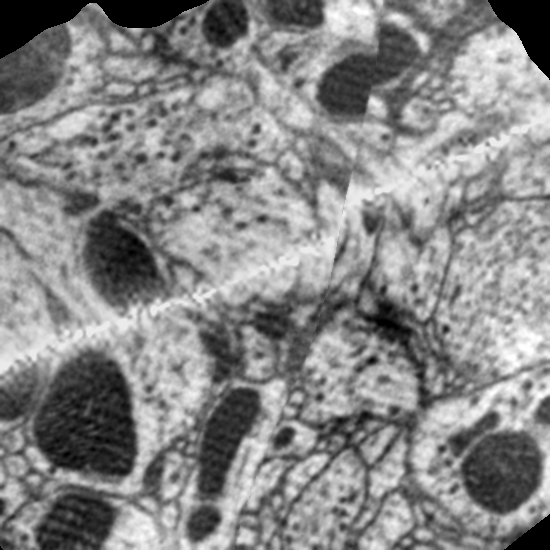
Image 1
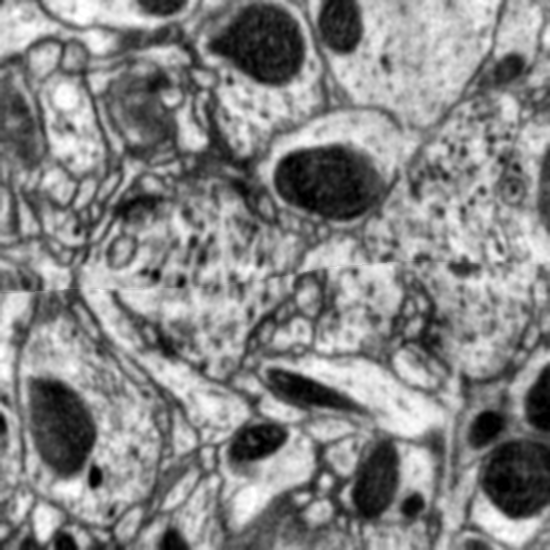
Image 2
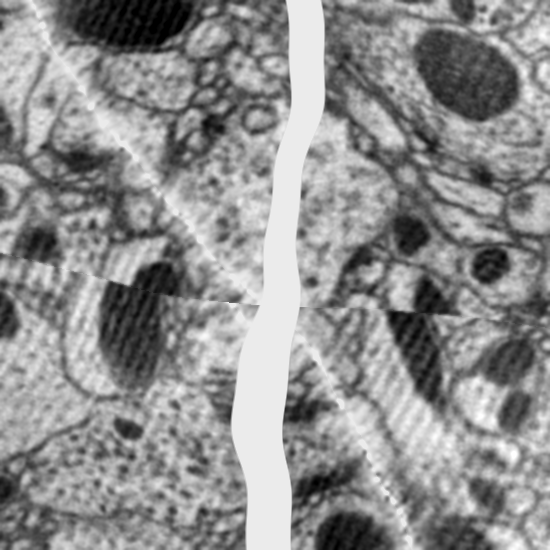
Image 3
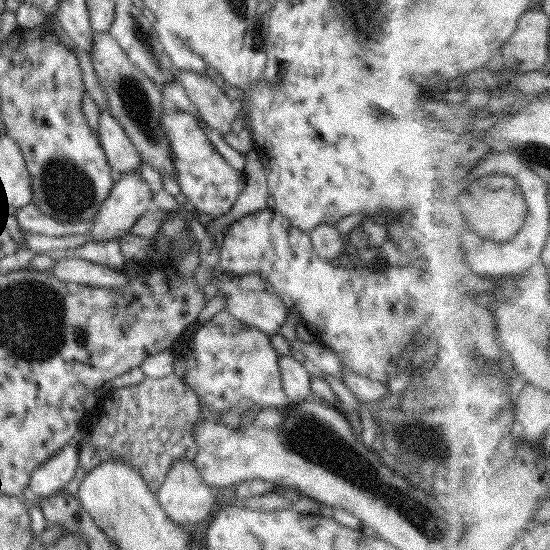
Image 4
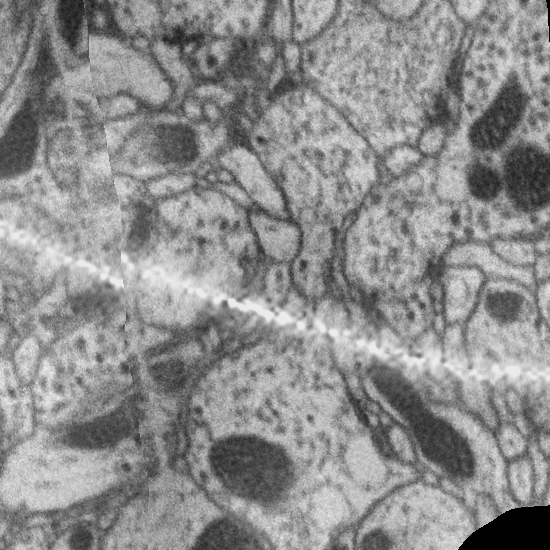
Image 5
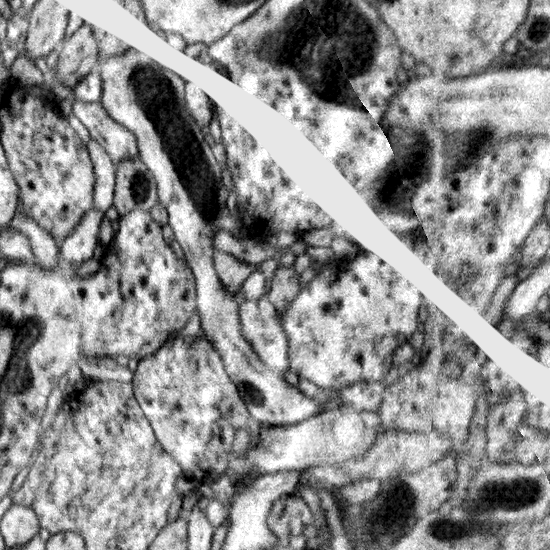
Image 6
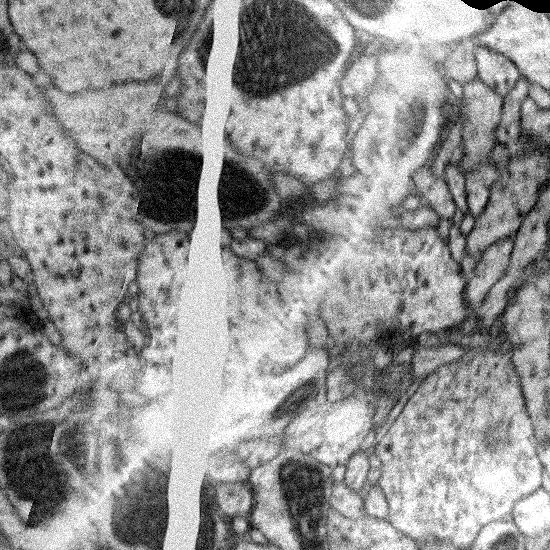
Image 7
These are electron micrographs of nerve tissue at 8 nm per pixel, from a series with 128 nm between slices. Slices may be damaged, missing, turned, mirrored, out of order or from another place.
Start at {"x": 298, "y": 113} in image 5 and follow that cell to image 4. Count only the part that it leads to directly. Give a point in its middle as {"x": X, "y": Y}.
{"x": 231, "y": 369}

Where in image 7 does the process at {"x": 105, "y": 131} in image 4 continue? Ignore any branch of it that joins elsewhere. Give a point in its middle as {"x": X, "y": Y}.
{"x": 478, "y": 181}

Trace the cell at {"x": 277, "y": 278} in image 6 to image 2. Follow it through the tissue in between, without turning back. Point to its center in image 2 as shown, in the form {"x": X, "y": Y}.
{"x": 308, "y": 294}

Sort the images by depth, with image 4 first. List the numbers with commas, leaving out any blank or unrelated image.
4, 5, 6, 1, 7, 2, 3

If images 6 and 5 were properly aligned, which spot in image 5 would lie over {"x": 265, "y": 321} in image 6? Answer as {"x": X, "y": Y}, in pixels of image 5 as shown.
{"x": 270, "y": 244}

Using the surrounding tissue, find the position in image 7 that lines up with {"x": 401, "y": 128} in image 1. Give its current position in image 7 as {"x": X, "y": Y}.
{"x": 248, "y": 482}

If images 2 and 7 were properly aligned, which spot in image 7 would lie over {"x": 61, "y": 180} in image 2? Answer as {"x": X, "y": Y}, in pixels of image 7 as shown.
{"x": 491, "y": 191}

